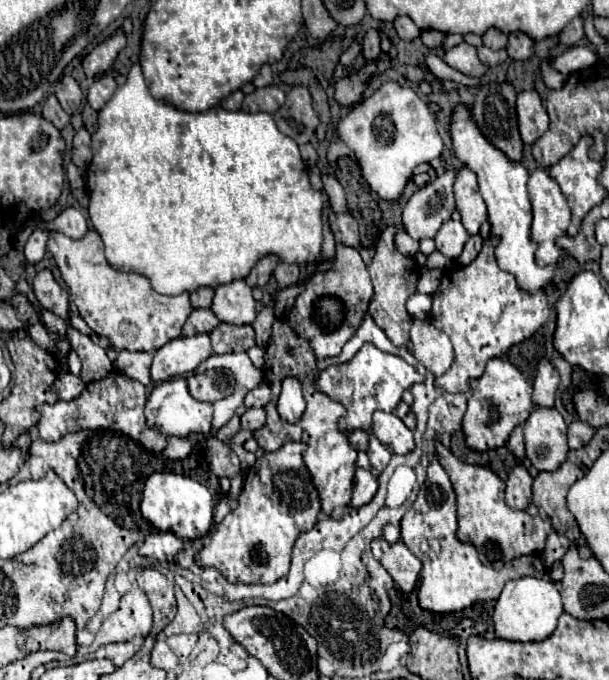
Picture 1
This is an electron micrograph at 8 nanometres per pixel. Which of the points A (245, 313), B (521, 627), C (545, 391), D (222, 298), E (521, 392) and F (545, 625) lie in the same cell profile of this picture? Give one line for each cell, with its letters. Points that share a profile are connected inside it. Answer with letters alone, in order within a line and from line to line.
A D
B F
C
E

